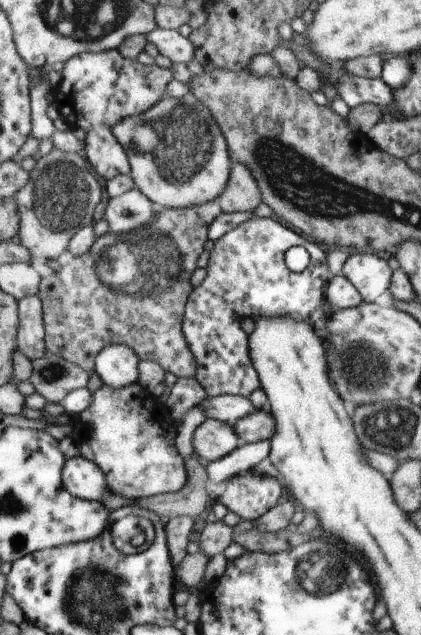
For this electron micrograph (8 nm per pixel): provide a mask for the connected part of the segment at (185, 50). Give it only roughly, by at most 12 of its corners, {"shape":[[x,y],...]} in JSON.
{"shape":[[175,29],[150,31],[146,42],[171,63],[194,58],[194,46]]}

